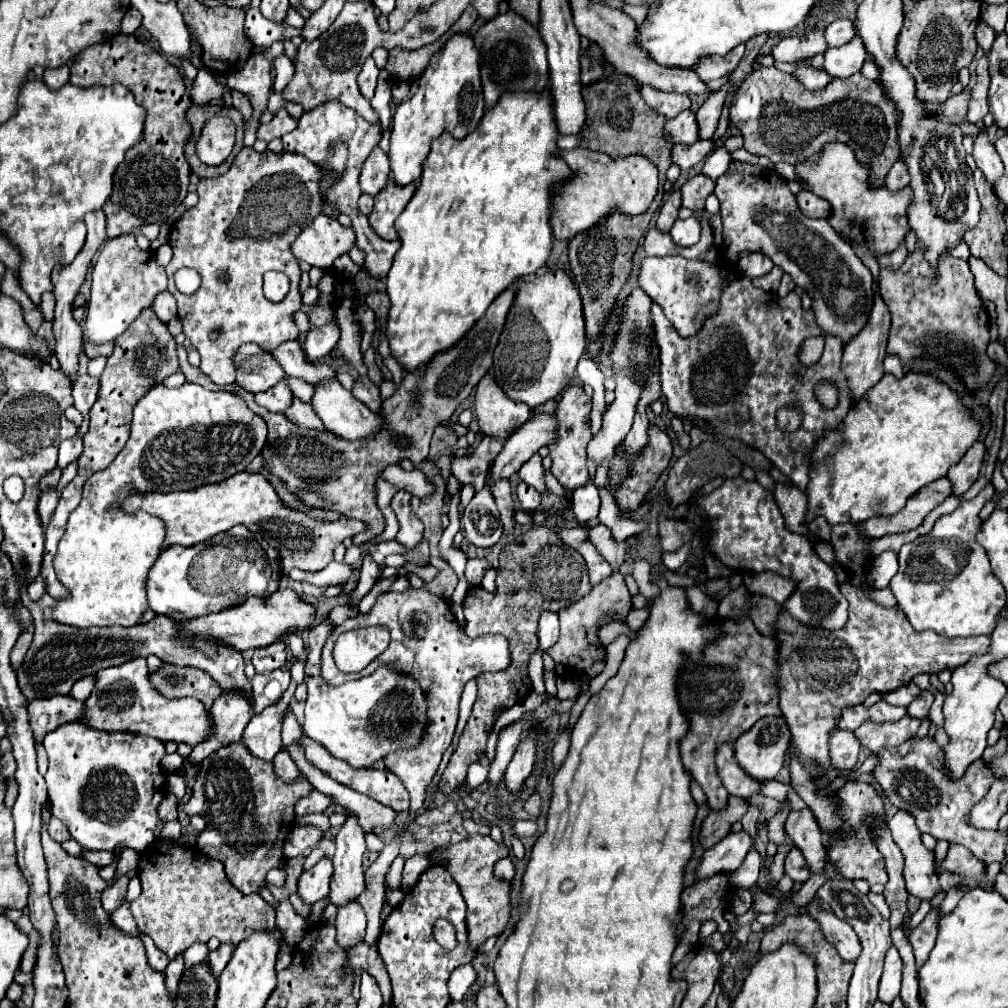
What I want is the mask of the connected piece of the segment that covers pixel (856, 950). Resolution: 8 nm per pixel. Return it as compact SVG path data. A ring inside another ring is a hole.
M812 904L808 908L808 914L812 914L820 922L824 936L828 938L828 942L832 942L832 946L838 950L838 954L846 962L856 962L862 946L860 946L858 934L852 930L852 926L848 926L848 922L840 922L840 918L836 918L834 914L820 910L816 904Z

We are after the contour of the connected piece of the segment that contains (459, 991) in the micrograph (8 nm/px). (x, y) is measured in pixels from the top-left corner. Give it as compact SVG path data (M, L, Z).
M464 964L460 968L456 968L450 978L448 978L448 992L450 992L450 998L454 1002L460 1002L464 998L464 994L468 992L468 988L472 986L472 982L476 980L476 972L470 964Z

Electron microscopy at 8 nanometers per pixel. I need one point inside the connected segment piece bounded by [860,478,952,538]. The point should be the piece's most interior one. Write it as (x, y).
(913, 515)

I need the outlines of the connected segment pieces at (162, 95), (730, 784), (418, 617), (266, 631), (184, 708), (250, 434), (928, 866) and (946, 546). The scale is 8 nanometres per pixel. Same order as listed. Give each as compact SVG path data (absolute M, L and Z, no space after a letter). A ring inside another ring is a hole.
M118 34L110 42L92 44L74 56L74 64L70 66L70 84L80 88L94 84L122 84L134 94L136 102L146 108L142 142L128 150L124 164L118 166L114 174L112 198L104 206L108 238L130 234L144 224L164 222L184 202L190 176L184 146L192 134L192 126L186 118L186 110L192 106L192 102L186 94L186 86L178 68L154 48L138 42L136 36Z
M720 746L718 754L716 754L716 768L722 778L722 784L726 786L726 790L732 796L752 798L752 796L760 794L760 790L764 786L764 782L750 778L746 774L746 770L742 770L742 766L736 762L732 746Z
M410 588L406 594L396 594L396 592L386 592L380 594L376 604L372 606L370 612L358 614L356 618L346 620L340 624L328 638L322 650L322 666L320 666L320 676L328 686L340 686L342 682L356 680L362 676L368 676L374 672L376 666L382 664L392 664L400 672L408 672L414 676L420 686L424 686L424 692L428 694L428 700L432 702L432 710L428 710L428 734L424 736L424 742L420 742L418 748L406 750L406 752L396 752L390 754L388 760L384 760L386 768L392 770L402 784L406 786L410 794L410 810L418 812L424 804L424 792L426 786L430 784L432 776L438 770L438 764L442 760L442 754L452 742L452 734L458 722L458 704L460 704L460 694L464 684L470 678L476 678L482 672L498 672L508 668L508 640L500 634L487 634L482 637L468 638L460 628L458 622L450 610L448 600L434 596L426 590L416 590ZM384 625L390 628L392 640L390 646L362 672L358 674L344 674L336 670L336 664L332 662L332 646L336 638L344 630L354 630L367 626Z
M292 588L276 590L272 598L248 598L248 602L242 602L240 606L232 606L232 610L222 610L216 614L206 614L200 618L192 618L188 622L182 622L184 632L182 636L206 636L222 640L236 650L244 652L248 648L264 648L272 642L288 636L290 632L304 632L310 628L316 616L316 606L298 598L298 594Z
M144 658L104 668L96 674L96 678L96 690L88 696L84 716L80 718L82 722L88 722L88 726L96 726L100 730L136 730L160 740L188 742L190 746L196 746L212 736L214 722L210 710L206 710L196 698L168 700L156 694L156 690L148 686L148 668Z
M184 382L180 388L164 388L162 384L152 386L134 406L130 438L114 462L94 472L82 492L82 502L70 514L66 532L58 542L54 554L54 570L58 580L70 590L68 600L60 600L54 606L54 620L60 624L70 624L78 628L88 626L136 626L144 610L148 608L146 580L148 570L154 566L164 550L164 520L150 516L146 512L126 514L122 510L122 500L132 492L176 492L194 490L206 484L222 482L242 470L262 452L266 444L266 422L254 414L246 402L232 392L210 392L198 384Z
M898 810L888 820L888 828L904 856L906 890L920 900L932 898L936 892L940 892L938 876L934 872L934 852L922 844L922 832L916 826L916 818L906 810Z
M988 484L972 502L964 502L952 514L942 516L930 534L918 536L898 552L900 570L890 580L890 590L914 630L936 630L938 634L954 638L988 636L996 628L1000 610L1006 604L1004 586L1000 586L1000 580L992 574L988 556L976 542L976 534L982 526L978 514L992 494L994 486Z

